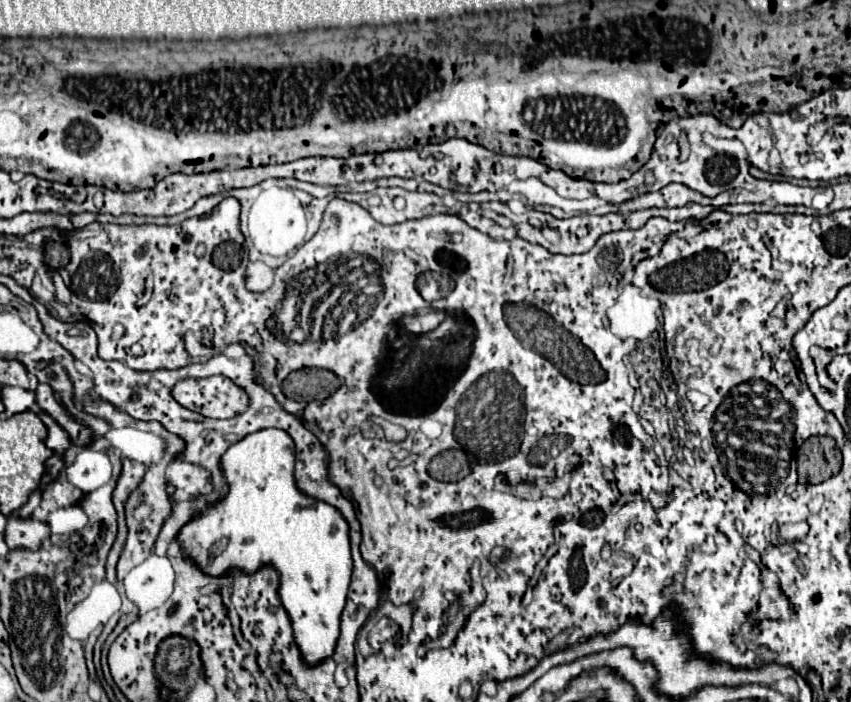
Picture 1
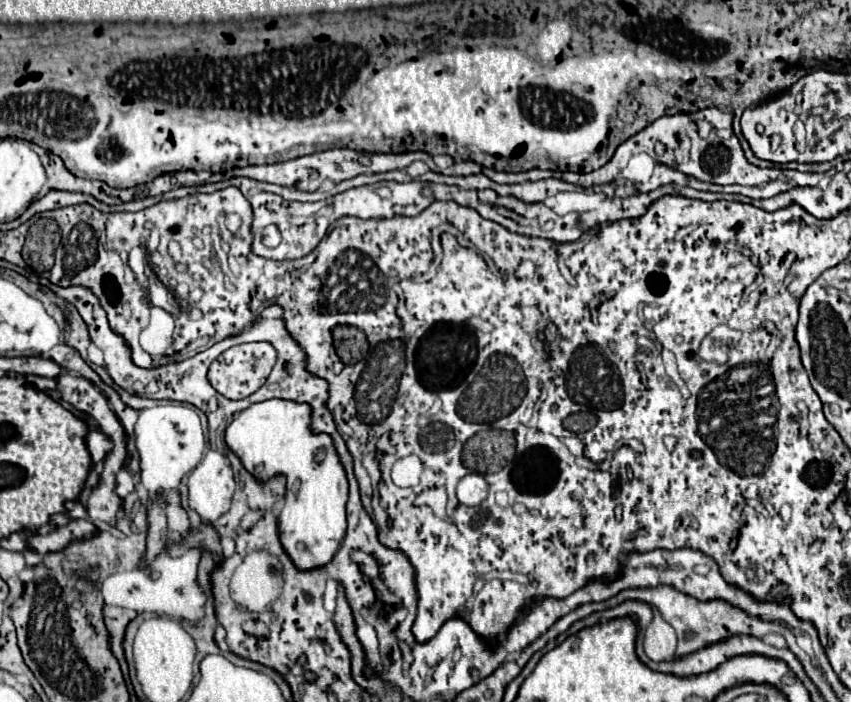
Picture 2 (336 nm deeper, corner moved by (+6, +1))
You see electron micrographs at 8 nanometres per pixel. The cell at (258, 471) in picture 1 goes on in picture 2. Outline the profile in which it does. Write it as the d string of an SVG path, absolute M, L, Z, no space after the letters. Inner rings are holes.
M265 399L265 401L253 403L235 415L231 425L227 427L225 441L227 441L227 447L241 459L243 467L251 475L257 475L263 481L279 473L287 477L285 507L279 515L279 537L281 537L283 549L291 555L293 563L303 571L327 565L337 553L339 543L347 529L345 503L347 503L349 487L347 487L347 475L345 475L343 463L335 451L331 435L315 433L311 429L311 405L289 401L289 399Z

